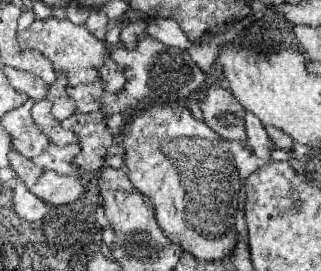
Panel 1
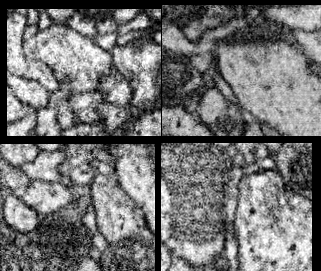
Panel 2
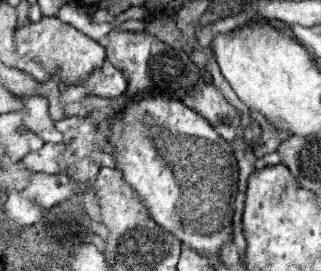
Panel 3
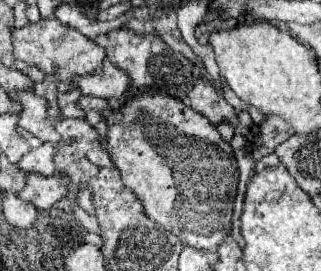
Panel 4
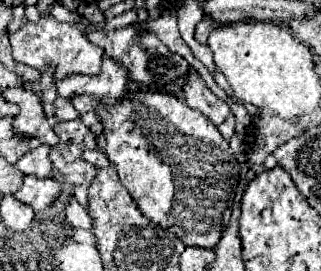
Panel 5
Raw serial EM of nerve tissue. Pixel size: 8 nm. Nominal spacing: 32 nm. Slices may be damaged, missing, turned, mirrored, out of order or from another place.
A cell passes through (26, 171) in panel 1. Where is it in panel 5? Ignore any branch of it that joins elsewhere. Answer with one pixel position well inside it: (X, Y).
(5, 180)

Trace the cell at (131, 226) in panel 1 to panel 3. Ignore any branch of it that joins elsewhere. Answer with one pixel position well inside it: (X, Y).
(139, 251)

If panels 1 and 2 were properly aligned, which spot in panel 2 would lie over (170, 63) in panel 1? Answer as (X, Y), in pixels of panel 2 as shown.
(171, 67)

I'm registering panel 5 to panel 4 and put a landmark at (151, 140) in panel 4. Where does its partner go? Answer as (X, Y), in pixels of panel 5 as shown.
(151, 140)

